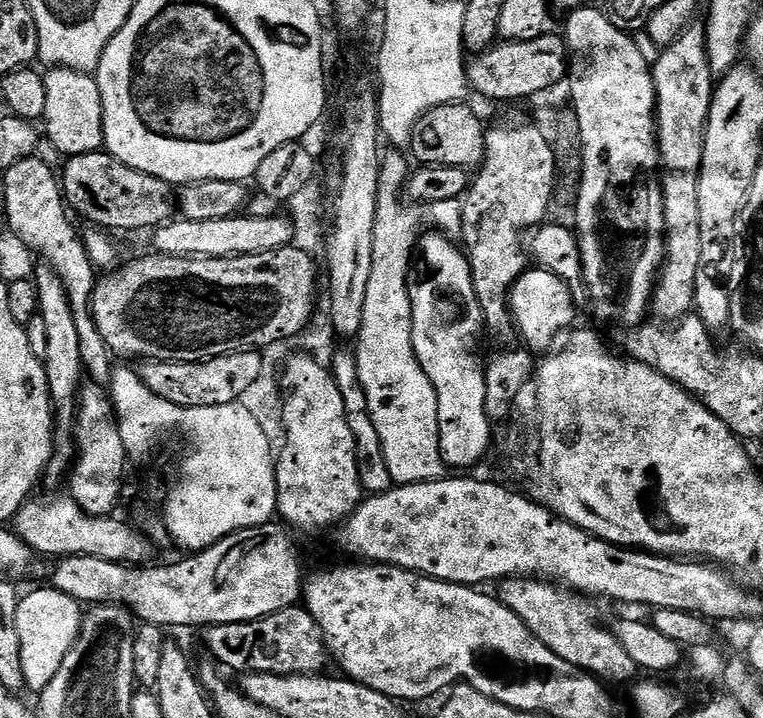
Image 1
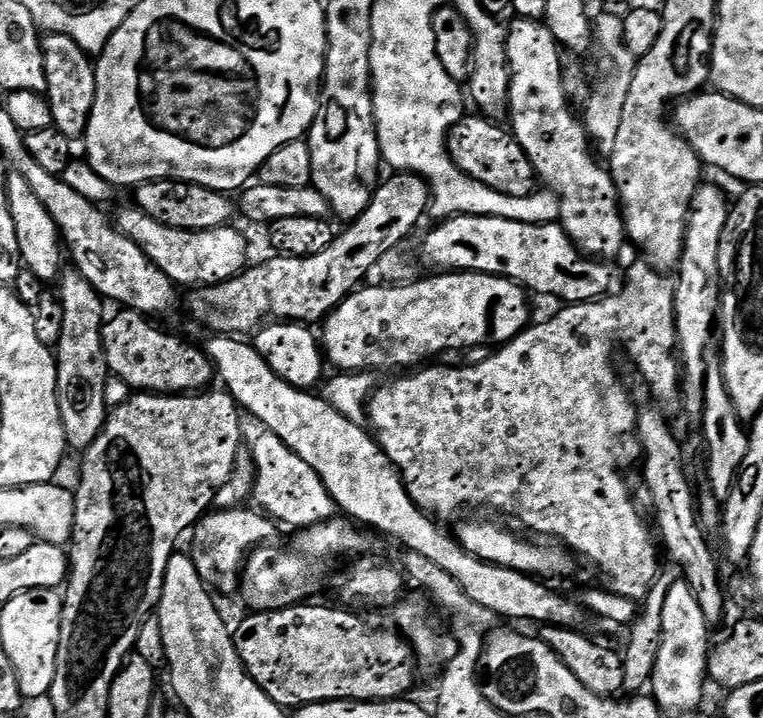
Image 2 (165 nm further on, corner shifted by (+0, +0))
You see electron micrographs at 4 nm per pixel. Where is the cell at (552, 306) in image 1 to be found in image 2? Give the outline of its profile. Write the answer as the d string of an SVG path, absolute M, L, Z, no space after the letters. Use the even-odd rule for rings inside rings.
M451 270L445 271L443 274L432 274L436 276L432 276L429 280L416 280L413 279L411 282L396 282L393 283L391 286L384 286L388 288L368 288L369 286L361 287L359 290L352 293L352 295L347 296L343 302L340 303L332 312L328 313L326 319L323 321L322 329L324 328L324 336L322 332L322 348L323 351L326 353L326 360L329 365L332 364L334 369L339 370L341 373L363 373L365 370L375 370L374 368L404 368L400 370L408 370L411 369L413 366L419 365L421 362L419 360L424 360L427 358L428 355L436 356L439 352L452 352L455 348L476 348L479 344L484 344L489 340L492 343L492 346L499 346L501 344L506 344L508 341L513 340L519 332L523 332L525 328L529 327L530 319L528 320L528 299L530 299L529 293L525 291L525 289L521 288L519 284L514 283L513 280L508 280L504 276L491 276L490 274L482 274L481 272L454 272Z

